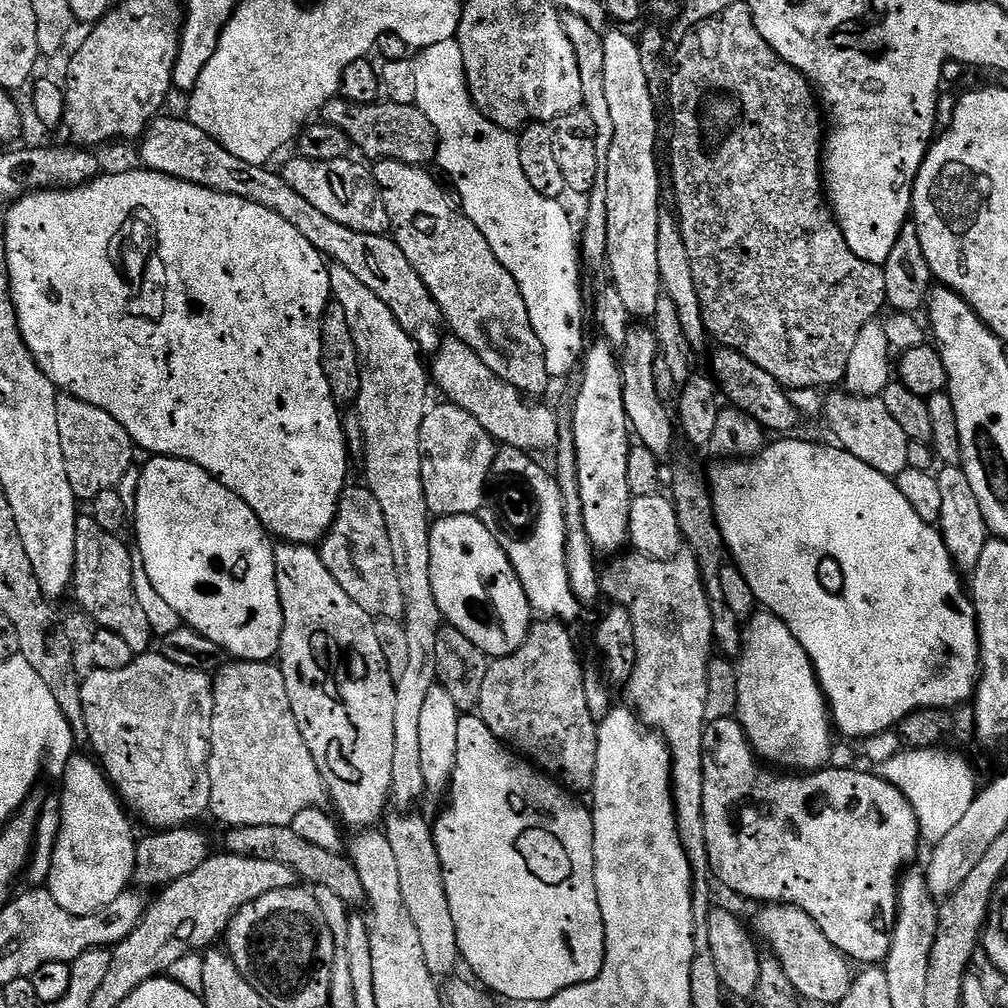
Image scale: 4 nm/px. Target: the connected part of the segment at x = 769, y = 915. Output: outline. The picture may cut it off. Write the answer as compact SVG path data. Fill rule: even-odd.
M766 904L756 916L754 920L753 931L757 937L763 941L766 940L771 948L771 953L782 964L782 968L786 971L788 979L792 982L792 986L796 988L800 996L808 1001L812 1000L820 1004L839 1005L842 998L846 996L854 979L854 968L848 958L841 955L840 951L830 942L817 923L801 908L794 907L789 904Z

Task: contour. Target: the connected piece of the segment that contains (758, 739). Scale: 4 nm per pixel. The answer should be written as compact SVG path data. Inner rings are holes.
M767 610L757 611L743 629L743 647L740 649L736 664L736 712L735 719L740 721L748 745L765 765L776 770L787 770L792 774L811 774L819 772L829 763L832 756L832 736L834 721L830 715L824 692L816 679L806 650L790 634L784 624Z

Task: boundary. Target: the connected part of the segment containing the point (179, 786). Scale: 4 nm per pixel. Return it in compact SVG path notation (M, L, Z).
M140 654L137 655L134 659L129 662L129 665L122 670L114 670L113 672L101 672L97 670L90 671L91 673L87 677L83 677L81 683L81 698L82 698L82 709L83 713L86 716L86 727L89 730L89 740L88 744L90 748L93 748L96 753L94 753L95 759L98 761L101 768L104 769L104 775L108 777L108 783L112 785L117 796L120 797L121 801L133 813L137 812L142 819L145 820L148 824L153 824L151 827L156 830L167 830L169 828L179 828L181 826L191 825L193 822L196 822L196 819L199 818L203 812L207 813L209 811L208 803L210 802L210 774L208 773L208 750L212 742L212 680L210 679L209 673L207 672L195 672L194 670L186 670L182 666L174 666L174 662L166 662L166 658L162 658L158 654Z

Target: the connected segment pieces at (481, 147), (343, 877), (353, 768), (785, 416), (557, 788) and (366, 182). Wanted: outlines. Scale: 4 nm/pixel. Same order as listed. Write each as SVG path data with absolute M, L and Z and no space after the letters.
M456 40L434 42L434 46L419 49L415 56L411 61L417 90L415 105L422 110L422 114L426 114L426 118L430 118L434 126L438 141L436 160L441 170L452 179L460 195L459 207L468 220L478 226L482 238L490 242L490 250L494 250L498 262L502 262L502 266L510 270L514 282L518 282L518 290L522 290L522 298L530 314L530 326L534 326L534 334L538 334L538 342L542 342L549 377L568 376L572 371L575 373L586 349L584 296L580 293L582 253L578 247L577 225L572 225L559 199L543 197L530 186L529 179L522 172L517 133L498 127L476 109L468 89L459 43Z
M290 826L229 827L227 832L227 851L231 855L242 858L262 858L265 862L280 862L282 866L290 866L290 870L294 870L296 877L305 885L327 886L337 898L342 898L344 904L355 906L355 904L365 903L362 878L358 878L358 870L347 855L322 850L320 846L314 846L314 842L306 842L306 838L294 834Z
M280 542L275 545L275 549L278 598L280 599L282 614L284 615L282 638L280 639L280 650L278 653L278 667L282 678L286 682L286 694L290 698L290 706L294 710L294 718L298 722L298 730L302 730L304 744L310 750L310 754L318 766L318 774L324 783L327 799L330 801L330 804L332 800L333 806L336 807L337 813L335 812L335 815L345 825L348 823L352 830L371 829L375 825L372 823L380 815L382 815L381 817L385 815L384 807L389 807L390 804L390 793L392 790L390 778L392 776L394 759L394 690L396 689L394 677L389 674L386 662L382 658L382 646L378 646L378 634L374 634L376 620L368 616L366 610L362 610L362 606L358 606L358 602L354 602L354 598L350 598L350 594L346 594L346 590L342 590L342 586L338 586L334 574L330 574L330 570L326 570L319 551L315 547L306 544Z
M717 347L717 352L712 356L712 372L715 383L729 405L745 412L748 417L755 420L761 429L769 428L776 434L792 434L800 424L800 412L792 405L789 393L766 370L762 370L750 358L746 358L742 352L736 352L732 348Z
M479 714L461 715L458 722L458 750L452 767L447 800L448 809L434 820L432 837L438 850L438 862L442 866L442 882L446 886L446 899L450 902L454 930L458 934L460 958L465 965L468 963L472 967L471 975L497 997L525 1000L528 1004L537 1003L536 1005L554 998L570 986L578 986L598 978L604 965L604 927L602 910L598 910L598 890L594 886L594 822L591 811L585 805L583 808L576 801L579 799L567 788L557 784L551 776L541 772L539 767L533 766L502 743Z
M293 158L282 168L282 175L290 190L298 190L298 194L302 194L302 198L306 198L310 206L318 206L318 210L322 210L326 218L334 218L334 222L350 226L350 230L358 230L362 234L383 236L389 231L390 225L380 188L372 176L372 168L367 163L359 164L352 159L310 162Z

